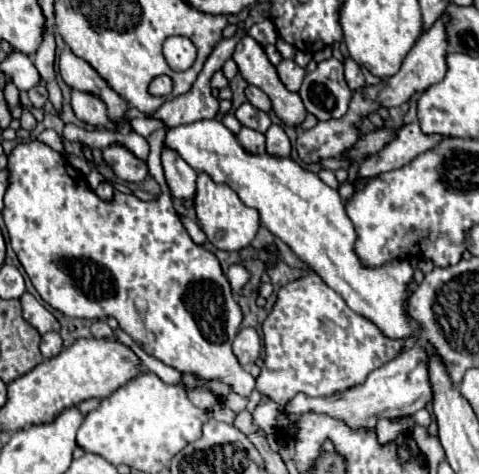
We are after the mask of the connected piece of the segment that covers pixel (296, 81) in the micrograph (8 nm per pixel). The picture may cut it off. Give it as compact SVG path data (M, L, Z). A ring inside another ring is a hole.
M283 58L279 62L279 66L277 66L277 74L279 74L279 78L281 78L281 82L285 84L287 90L297 92L301 88L301 82L303 82L303 78L305 78L307 72L305 72L305 68L297 66L295 60L285 60Z

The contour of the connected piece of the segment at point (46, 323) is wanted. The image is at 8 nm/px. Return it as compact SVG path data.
M25 292L23 296L21 296L21 304L23 304L23 316L25 316L25 320L31 324L31 326L35 326L41 334L45 334L45 332L59 332L59 322L57 322L57 318L35 298L35 296L31 296L29 292Z

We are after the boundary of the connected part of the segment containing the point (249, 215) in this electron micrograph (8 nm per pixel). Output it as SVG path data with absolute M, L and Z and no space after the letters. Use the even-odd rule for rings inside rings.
M201 172L197 176L197 190L195 190L195 198L193 198L193 210L195 210L197 224L205 232L207 240L219 250L239 252L245 246L249 246L249 242L255 238L255 234L259 230L257 210L245 206L241 202L241 198L227 184L215 184L209 178L209 174L205 174L205 172Z

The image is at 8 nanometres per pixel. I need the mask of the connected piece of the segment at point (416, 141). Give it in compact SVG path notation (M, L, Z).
M405 124L399 130L397 138L389 146L385 146L385 150L365 160L357 178L373 178L393 168L401 168L409 164L413 158L417 158L417 154L423 154L425 150L433 150L433 146L441 142L441 138L445 136L443 134L423 134L419 124Z

